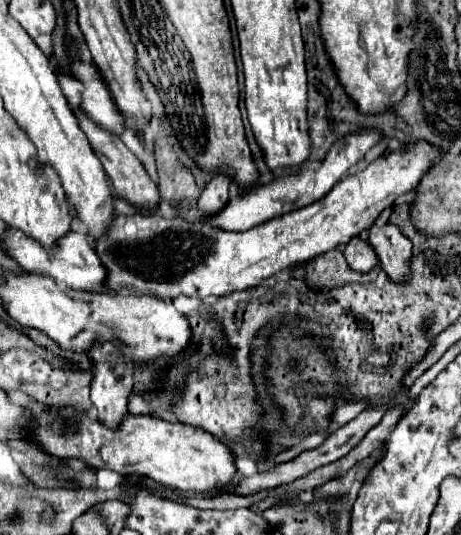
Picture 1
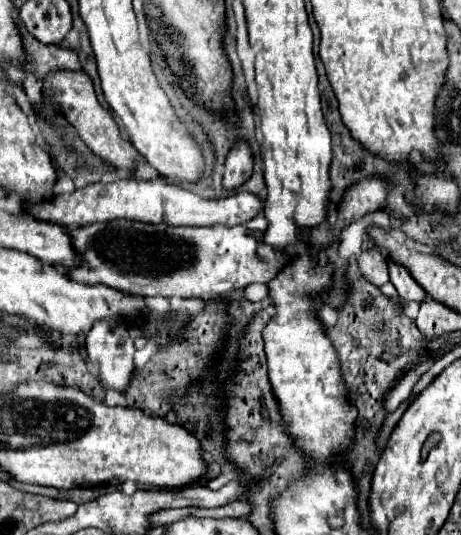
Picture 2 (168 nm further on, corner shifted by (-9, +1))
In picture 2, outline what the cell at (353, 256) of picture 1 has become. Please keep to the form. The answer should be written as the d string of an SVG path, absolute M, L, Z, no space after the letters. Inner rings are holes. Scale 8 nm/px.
M378 248L364 250L358 256L358 268L360 268L362 276L378 288L388 282L388 264L386 264L386 258L382 256L382 252Z

